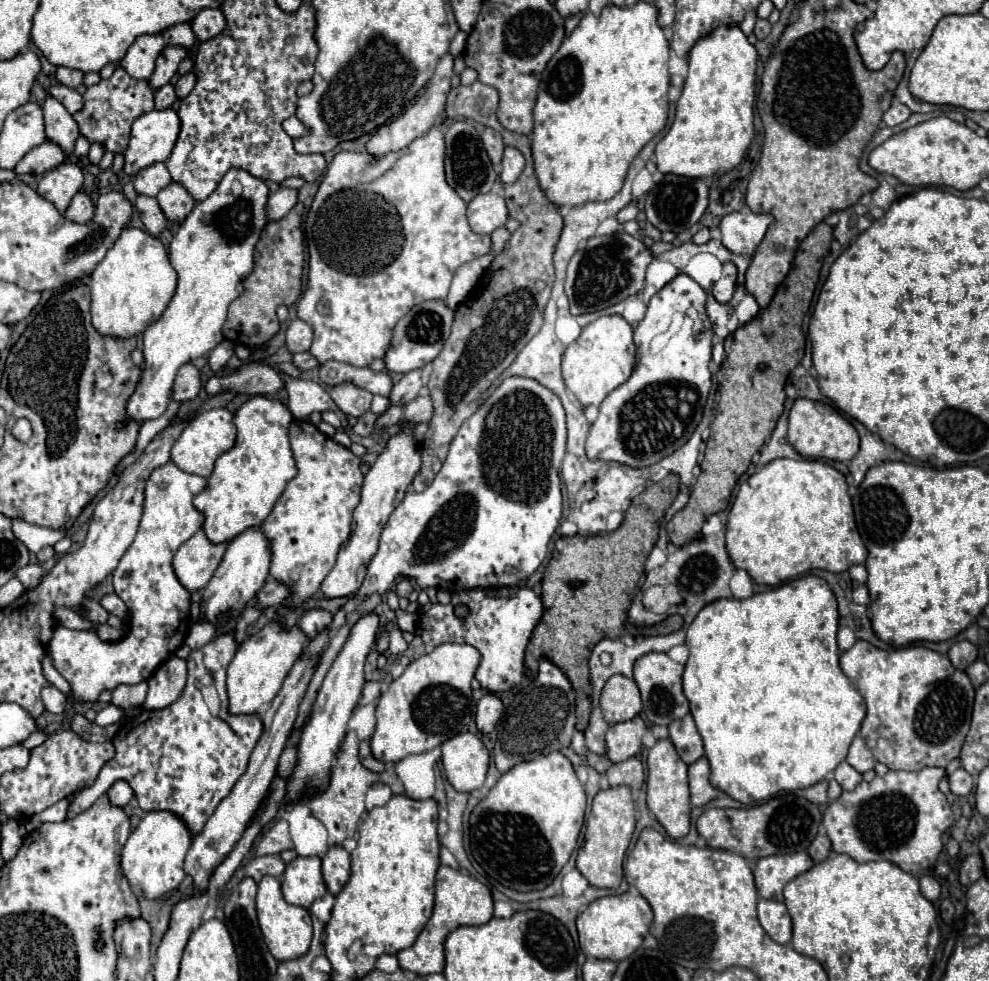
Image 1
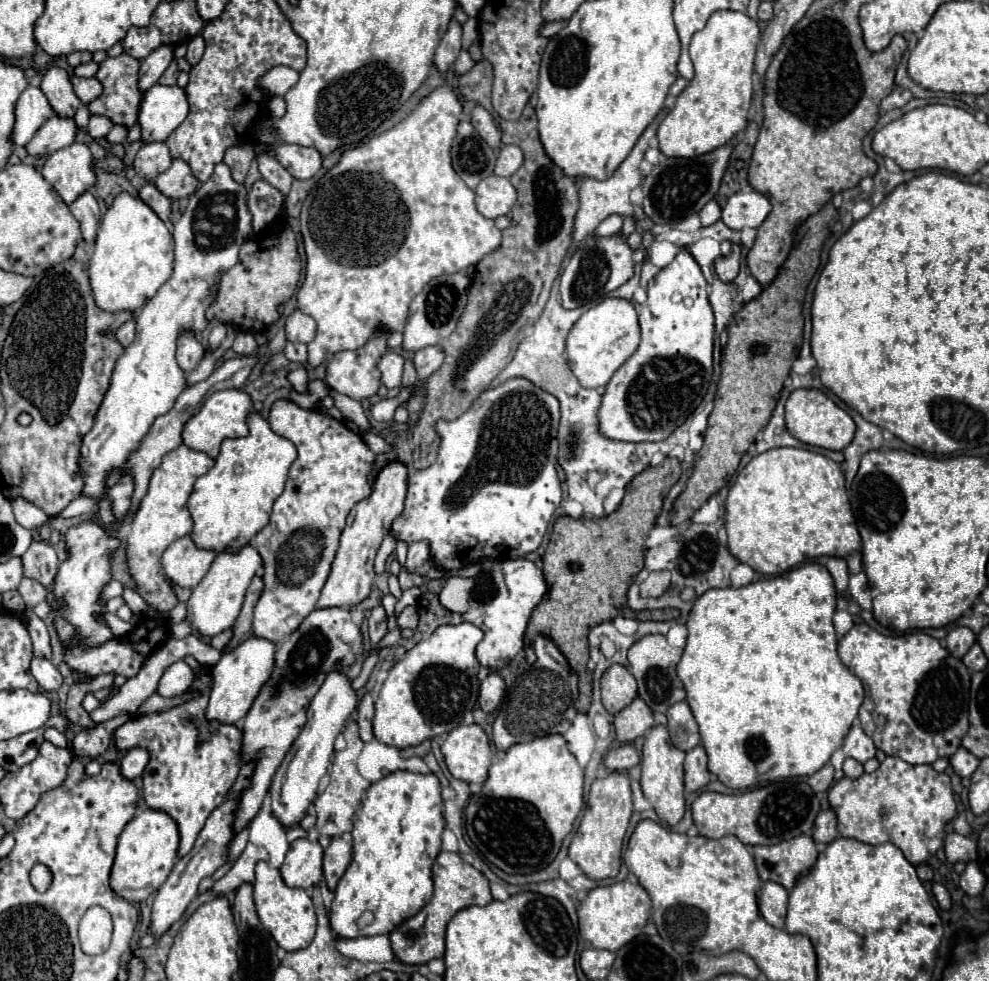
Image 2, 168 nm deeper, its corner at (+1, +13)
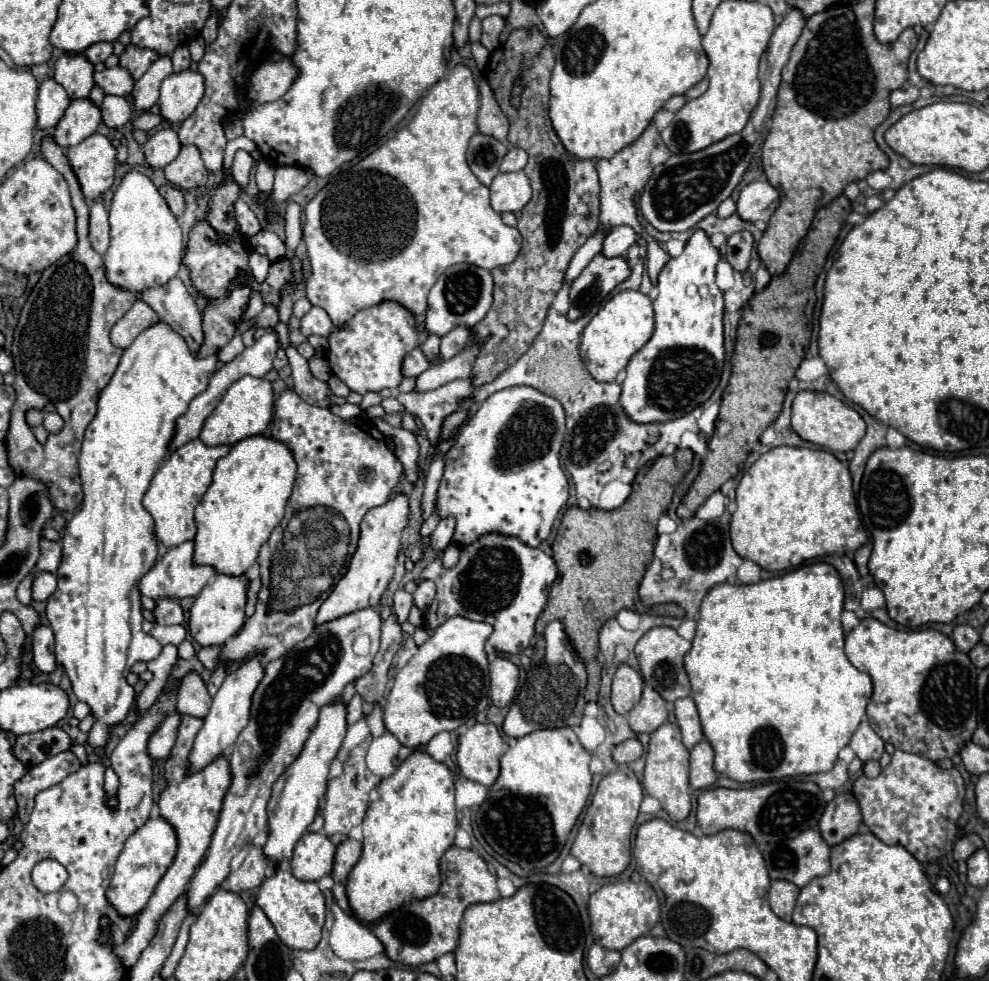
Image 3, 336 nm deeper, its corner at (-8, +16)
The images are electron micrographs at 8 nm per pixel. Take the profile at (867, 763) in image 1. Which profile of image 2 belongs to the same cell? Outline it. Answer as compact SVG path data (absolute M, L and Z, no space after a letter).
M855 723L853 727L851 727L851 731L847 733L847 737L845 737L845 743L843 743L843 753L845 753L845 757L853 757L853 759L857 759L859 763L865 763L867 759L871 759L871 757L875 757L875 745L873 745L873 741L865 735L865 731L861 729L861 725L859 723Z

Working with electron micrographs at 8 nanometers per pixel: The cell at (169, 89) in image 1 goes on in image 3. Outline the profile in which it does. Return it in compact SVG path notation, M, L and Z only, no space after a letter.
M186 46L176 48L176 50L172 52L170 60L172 60L172 64L174 64L174 72L182 72L182 70L190 68L190 64L192 64L192 60L190 60L190 52L188 52Z

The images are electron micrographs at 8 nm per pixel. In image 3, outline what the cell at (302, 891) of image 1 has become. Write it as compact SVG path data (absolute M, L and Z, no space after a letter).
M306 832L294 846L294 856L290 860L292 874L298 880L320 880L328 876L334 864L336 846L326 834Z

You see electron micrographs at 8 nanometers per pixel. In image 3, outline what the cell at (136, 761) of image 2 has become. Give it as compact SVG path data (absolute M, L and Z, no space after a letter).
M172 712L164 718L162 726L152 734L150 742L148 742L148 752L152 758L166 758L176 742L176 730L180 726L180 712Z

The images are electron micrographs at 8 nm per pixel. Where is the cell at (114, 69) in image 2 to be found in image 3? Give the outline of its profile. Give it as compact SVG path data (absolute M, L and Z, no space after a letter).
M134 44L126 46L126 50L122 52L120 56L120 66L126 68L134 80L138 80L154 60L158 60L160 54L158 52L152 52L152 50L146 50L146 48L138 48Z

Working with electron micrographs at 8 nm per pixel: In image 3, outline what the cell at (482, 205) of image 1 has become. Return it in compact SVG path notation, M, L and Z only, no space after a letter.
M508 172L494 178L490 194L496 212L520 212L532 198L532 188L524 172Z

